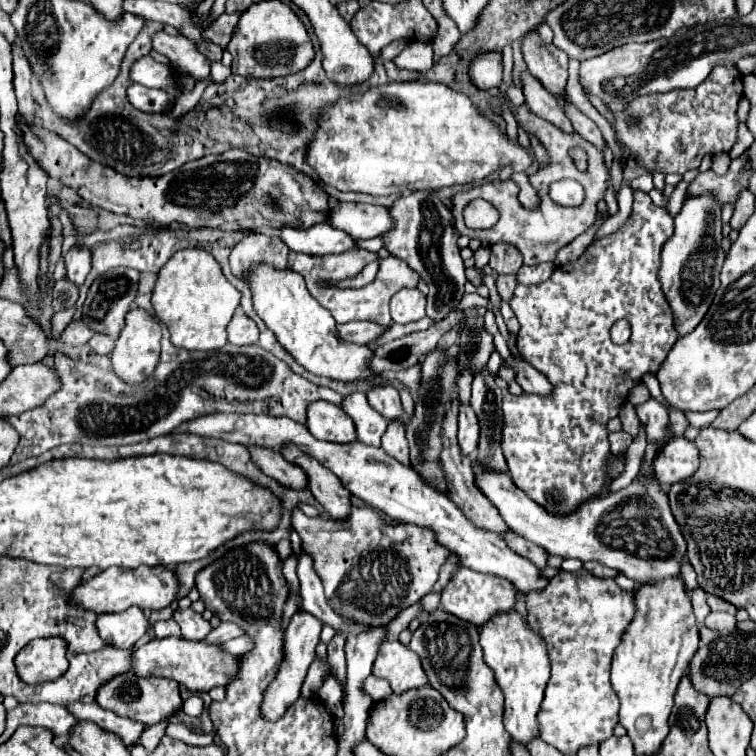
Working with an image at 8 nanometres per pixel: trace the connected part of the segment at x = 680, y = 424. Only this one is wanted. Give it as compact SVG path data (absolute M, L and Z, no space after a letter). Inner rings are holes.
M672 411L670 413L670 423L672 423L674 435L684 435L686 429L688 429L688 419L680 411Z

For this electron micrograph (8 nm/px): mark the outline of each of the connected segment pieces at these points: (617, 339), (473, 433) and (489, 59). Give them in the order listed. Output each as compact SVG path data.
M626 319L616 321L610 329L611 340L615 344L624 344L628 341L631 335L631 329Z
M462 405L460 407L460 415L458 415L458 445L462 455L470 455L476 445L478 445L478 419L472 411L470 405Z
M492 51L492 53L478 55L478 59L474 59L470 65L470 77L478 89L488 91L488 89L500 87L504 79L502 53Z

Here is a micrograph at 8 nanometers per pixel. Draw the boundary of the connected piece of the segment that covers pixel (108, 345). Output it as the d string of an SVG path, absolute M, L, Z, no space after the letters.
M96 333L96 335L88 341L88 345L90 345L98 355L110 355L112 349L114 349L114 339L110 339L108 335Z

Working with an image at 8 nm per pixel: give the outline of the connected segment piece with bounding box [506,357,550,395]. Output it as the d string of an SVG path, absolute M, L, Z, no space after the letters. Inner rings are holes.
M516 357L512 361L506 361L506 365L516 369L516 381L520 383L520 387L526 393L550 395L550 381L546 377L542 377L542 373L538 369L530 367L528 363L524 363L524 361L516 359Z

